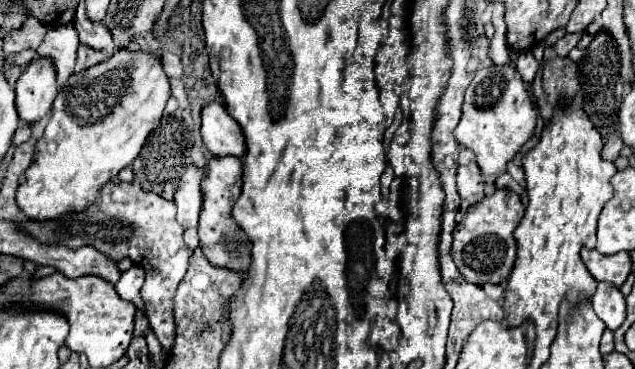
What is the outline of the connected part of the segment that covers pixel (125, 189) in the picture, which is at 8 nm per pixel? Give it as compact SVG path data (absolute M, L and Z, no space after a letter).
M109 181L95 203L83 211L65 213L59 219L35 221L23 219L19 223L21 231L41 245L59 245L67 249L79 249L91 245L111 259L119 261L131 257L137 265L145 269L145 285L141 297L147 305L147 319L165 351L171 351L175 343L175 311L173 299L181 279L185 277L191 249L183 243L183 227L175 221L175 203L165 201L155 193L143 191L135 183L113 183Z

